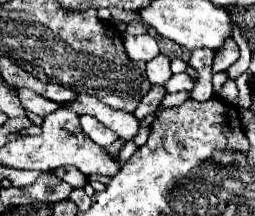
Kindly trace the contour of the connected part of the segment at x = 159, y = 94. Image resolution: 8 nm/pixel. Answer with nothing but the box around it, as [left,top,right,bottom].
[135,85,167,119]

